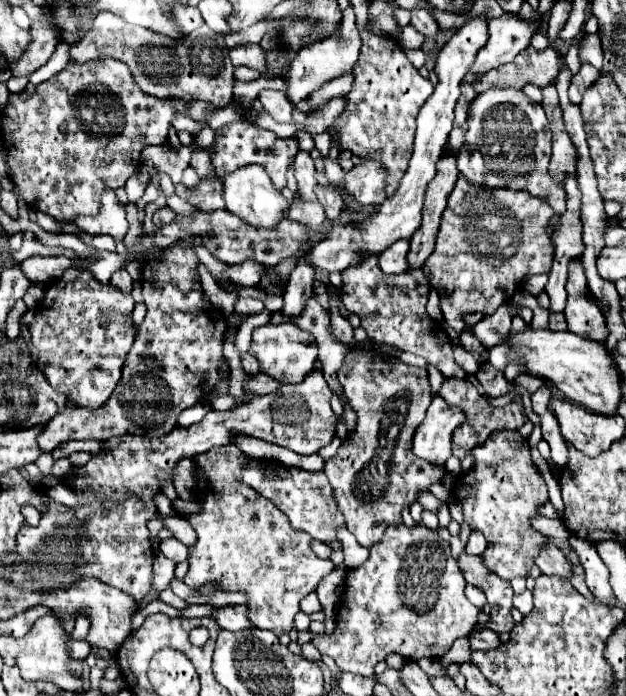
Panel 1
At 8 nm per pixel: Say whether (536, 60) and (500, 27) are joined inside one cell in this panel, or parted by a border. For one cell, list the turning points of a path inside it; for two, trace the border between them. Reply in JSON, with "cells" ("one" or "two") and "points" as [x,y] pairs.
{"cells":"two","points":[[477,77],[484,76],[487,72],[500,65],[511,63],[518,56],[518,53],[521,53],[526,47],[530,46]]}

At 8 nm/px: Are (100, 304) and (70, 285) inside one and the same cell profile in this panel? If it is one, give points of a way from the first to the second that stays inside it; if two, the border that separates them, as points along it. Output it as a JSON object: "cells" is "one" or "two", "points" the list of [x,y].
{"cells":"one","points":[[102,299],[76,299]]}

